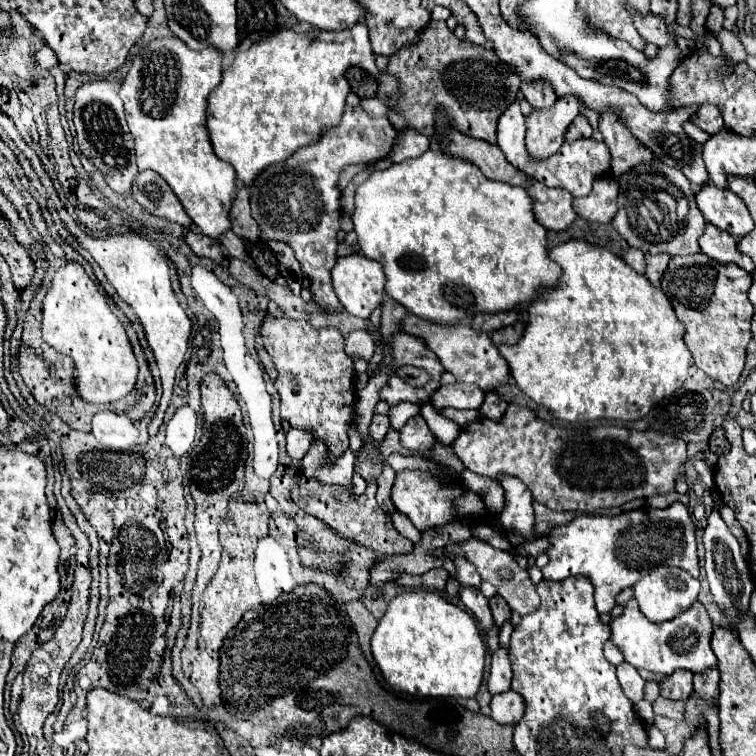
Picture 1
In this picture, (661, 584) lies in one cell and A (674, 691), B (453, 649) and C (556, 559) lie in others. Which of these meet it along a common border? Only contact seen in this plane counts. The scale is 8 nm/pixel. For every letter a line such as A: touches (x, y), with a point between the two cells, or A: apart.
A: apart
B: apart
C: touches (667, 565)

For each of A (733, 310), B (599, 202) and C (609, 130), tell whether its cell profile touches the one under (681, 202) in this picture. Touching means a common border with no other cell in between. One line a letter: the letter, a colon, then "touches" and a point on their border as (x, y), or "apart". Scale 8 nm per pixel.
A: touches (685, 254)
B: touches (616, 199)
C: touches (635, 164)

